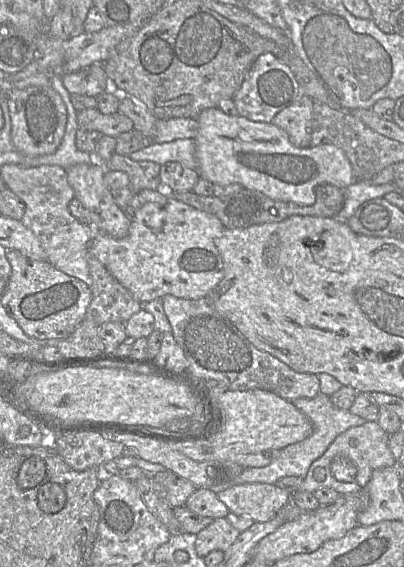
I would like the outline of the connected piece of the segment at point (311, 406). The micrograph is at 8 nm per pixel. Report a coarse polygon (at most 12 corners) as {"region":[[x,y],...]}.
{"region":[[317,374],[320,393],[294,404],[312,433],[263,467],[246,467],[233,485],[304,478],[338,435],[366,420],[336,407],[343,385]]}

